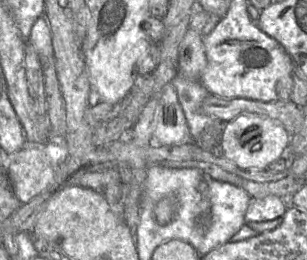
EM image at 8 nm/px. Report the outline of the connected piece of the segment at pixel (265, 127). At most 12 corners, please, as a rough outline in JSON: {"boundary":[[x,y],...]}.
{"boundary":[[241,115],[224,124],[217,153],[265,170],[287,153],[277,121]]}

